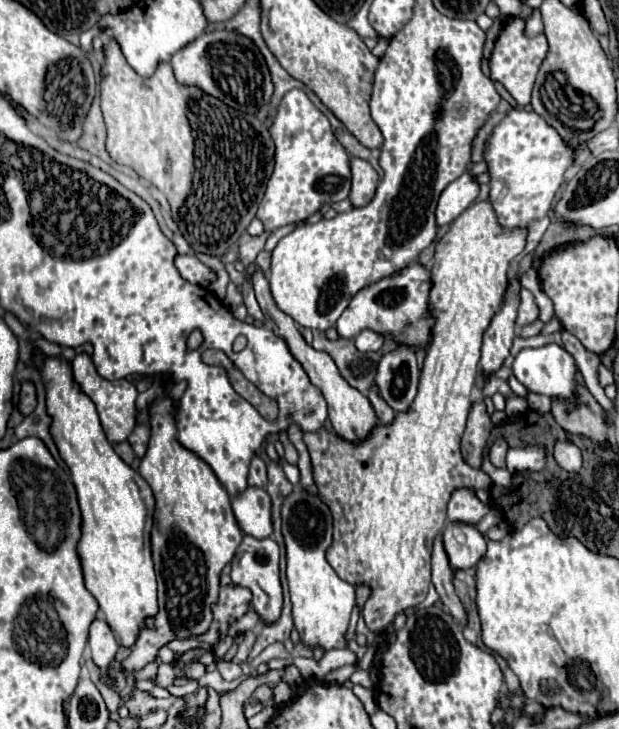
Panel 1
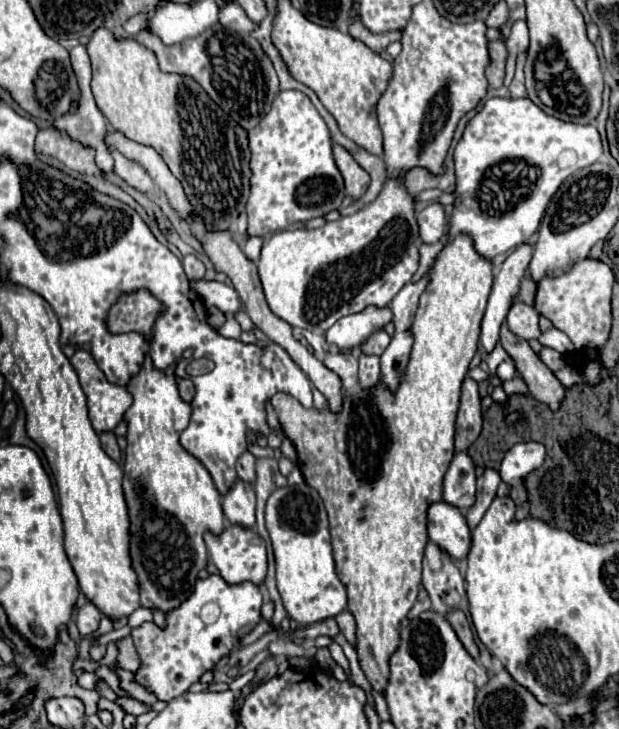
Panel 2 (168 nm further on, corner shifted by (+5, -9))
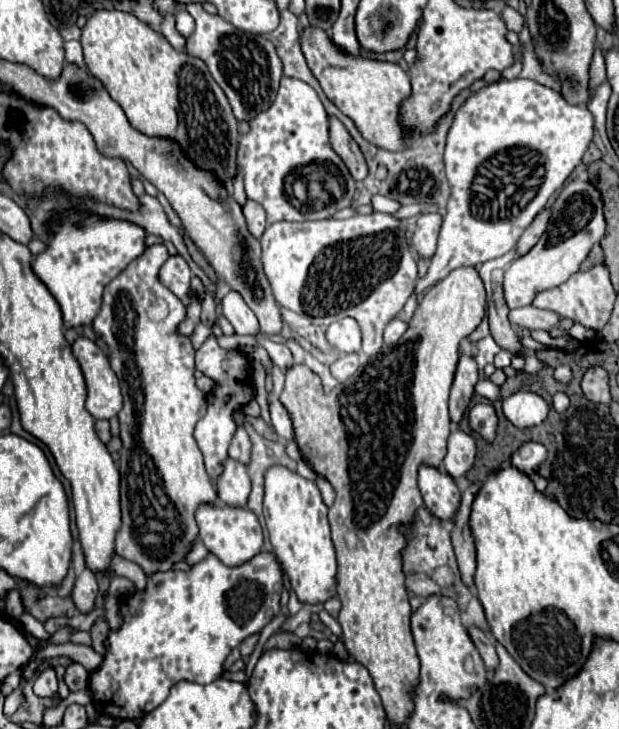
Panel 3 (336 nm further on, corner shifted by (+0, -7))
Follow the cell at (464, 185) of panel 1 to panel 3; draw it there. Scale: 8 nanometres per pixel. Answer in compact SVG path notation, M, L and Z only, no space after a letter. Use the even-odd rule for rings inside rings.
M424 213L418 217L416 231L412 233L412 249L416 251L418 257L422 259L432 259L436 251L436 241L438 241L438 231L442 225L442 217L438 213Z

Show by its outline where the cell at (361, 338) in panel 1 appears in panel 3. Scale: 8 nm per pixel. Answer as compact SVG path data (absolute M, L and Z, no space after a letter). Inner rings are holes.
M392 319L384 329L384 341L388 345L394 345L404 335L406 329L408 329L408 323L404 323L402 319Z

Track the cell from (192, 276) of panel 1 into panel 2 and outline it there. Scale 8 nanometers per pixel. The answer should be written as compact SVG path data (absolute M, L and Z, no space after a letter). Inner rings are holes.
M195 279L191 281L191 289L207 303L215 305L223 313L235 313L241 309L241 299L237 291L225 283L219 281L207 281L207 279Z

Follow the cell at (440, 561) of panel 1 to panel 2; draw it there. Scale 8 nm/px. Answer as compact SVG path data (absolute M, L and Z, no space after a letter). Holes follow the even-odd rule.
M455 609L455 611L449 611L447 613L447 621L451 623L451 627L453 627L453 631L457 633L457 637L459 637L459 641L463 643L463 647L477 659L477 645L475 645L475 641L473 641L473 633L471 633L471 627L469 627L469 623L467 623L467 617L465 617L465 613L461 611L461 609Z

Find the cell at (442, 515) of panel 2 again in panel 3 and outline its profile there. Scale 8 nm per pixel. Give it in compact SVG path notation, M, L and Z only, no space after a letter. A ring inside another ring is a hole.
M420 465L418 469L418 487L424 499L424 505L438 519L452 519L460 503L460 491L448 473L432 465Z

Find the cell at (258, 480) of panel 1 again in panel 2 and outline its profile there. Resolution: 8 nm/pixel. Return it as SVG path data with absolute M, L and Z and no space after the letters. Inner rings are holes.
M249 451L239 457L239 461L237 461L237 475L239 475L239 479L243 479L247 483L255 481L255 457Z

